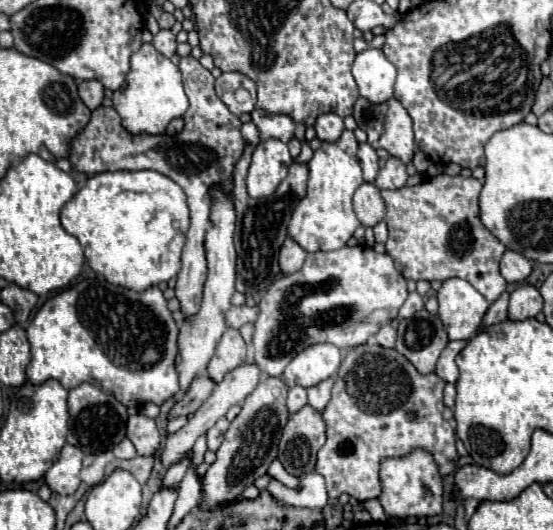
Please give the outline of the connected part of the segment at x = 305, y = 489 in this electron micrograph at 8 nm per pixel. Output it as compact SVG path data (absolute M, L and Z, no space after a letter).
M309 473L301 479L299 491L287 489L277 479L271 479L269 493L283 505L293 507L309 507L309 509L323 509L327 505L327 489L325 489L325 477L319 473Z

